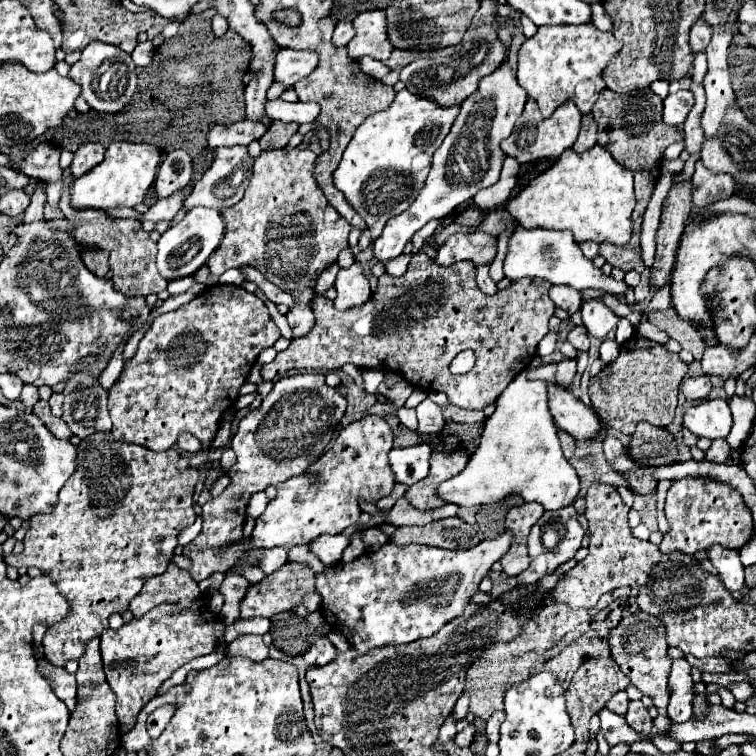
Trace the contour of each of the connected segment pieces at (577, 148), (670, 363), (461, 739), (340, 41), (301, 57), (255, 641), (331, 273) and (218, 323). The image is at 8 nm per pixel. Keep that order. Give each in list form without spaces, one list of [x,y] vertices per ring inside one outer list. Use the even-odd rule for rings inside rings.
[[[592,114],[582,116],[582,128],[580,128],[580,136],[576,140],[576,144],[572,146],[574,152],[586,152],[596,144],[596,122],[592,118]]]
[[[634,334],[620,346],[620,356],[590,378],[590,400],[606,426],[632,436],[638,422],[646,420],[654,426],[668,426],[674,420],[678,386],[688,374],[688,364],[678,354],[668,352],[662,344]]]
[[[468,724],[462,732],[458,732],[458,734],[456,734],[454,742],[456,742],[458,746],[470,746],[470,744],[472,744],[472,738],[474,738],[474,732],[476,732],[474,724]]]
[[[340,20],[336,30],[334,30],[334,44],[336,46],[346,46],[354,38],[354,26],[352,20]]]
[[[282,48],[276,56],[276,82],[294,86],[298,80],[306,78],[318,64],[318,54],[310,50],[290,50]]]
[[[244,634],[238,636],[234,641],[226,643],[225,649],[228,656],[246,656],[254,662],[260,662],[268,656],[268,648],[264,646],[260,635]]]
[[[332,264],[330,268],[326,268],[326,270],[320,274],[318,284],[316,284],[316,292],[318,292],[318,294],[324,294],[328,288],[334,286],[334,280],[336,280],[338,270],[340,270],[340,266],[338,266],[338,264]]]
[[[232,284],[206,288],[178,310],[154,318],[152,326],[140,340],[136,356],[124,366],[118,382],[110,388],[108,410],[114,422],[112,436],[120,442],[140,444],[154,452],[162,452],[172,448],[182,432],[190,432],[204,444],[204,448],[210,448],[224,412],[234,406],[258,354],[264,348],[274,346],[278,338],[280,330],[266,304],[256,294]]]

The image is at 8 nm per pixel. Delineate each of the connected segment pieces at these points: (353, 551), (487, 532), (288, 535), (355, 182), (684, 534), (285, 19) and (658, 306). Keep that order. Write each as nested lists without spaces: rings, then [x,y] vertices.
[[[358,531],[351,536],[352,540],[342,554],[342,562],[352,562],[352,560],[355,560],[365,552],[366,549],[364,543],[362,542],[362,536],[360,536],[361,534],[362,533]]]
[[[508,496],[492,506],[480,506],[476,514],[476,522],[480,526],[480,532],[484,538],[496,538],[498,534],[504,532],[504,516],[508,514],[510,508],[522,504],[524,500],[520,496]]]
[[[364,416],[362,420],[340,430],[334,446],[318,462],[314,462],[306,474],[294,476],[276,486],[278,496],[270,500],[264,514],[256,520],[256,528],[250,540],[242,538],[244,556],[238,558],[230,570],[244,574],[242,564],[258,566],[260,560],[248,554],[252,548],[266,550],[282,546],[290,550],[292,546],[308,544],[322,534],[340,534],[344,528],[358,522],[360,498],[376,504],[394,488],[394,474],[388,466],[392,438],[394,434],[390,426],[380,416]]]
[[[402,90],[390,108],[368,116],[358,126],[334,172],[334,186],[344,192],[354,210],[368,222],[372,244],[386,222],[406,212],[414,196],[418,196],[418,188],[422,188],[432,168],[432,156],[448,136],[458,112],[460,106],[442,108],[428,98]]]
[[[688,476],[682,480],[674,480],[666,496],[664,512],[670,522],[670,532],[660,544],[660,550],[664,554],[682,552],[694,556],[698,550],[706,550],[712,544],[722,544],[724,548],[740,550],[752,536],[750,508],[742,502],[740,492],[712,478]]]
[[[282,10],[282,12],[274,12],[274,20],[282,22],[282,24],[286,24],[286,26],[298,26],[300,16],[298,16],[298,12],[294,12],[294,10]]]
[[[668,282],[662,290],[656,292],[652,302],[648,304],[648,310],[666,310],[670,308],[670,304],[672,304],[672,298],[670,298],[670,282]]]

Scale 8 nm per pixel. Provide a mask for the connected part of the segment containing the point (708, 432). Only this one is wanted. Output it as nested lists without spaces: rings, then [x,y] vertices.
[[[704,400],[684,414],[684,426],[702,438],[726,438],[732,428],[732,412],[728,400]]]

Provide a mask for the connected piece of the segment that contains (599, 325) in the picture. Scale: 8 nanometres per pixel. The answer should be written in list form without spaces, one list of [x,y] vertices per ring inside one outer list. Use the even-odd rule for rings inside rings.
[[[588,300],[582,304],[582,320],[586,330],[596,338],[606,338],[606,334],[616,328],[618,316],[600,300]]]

